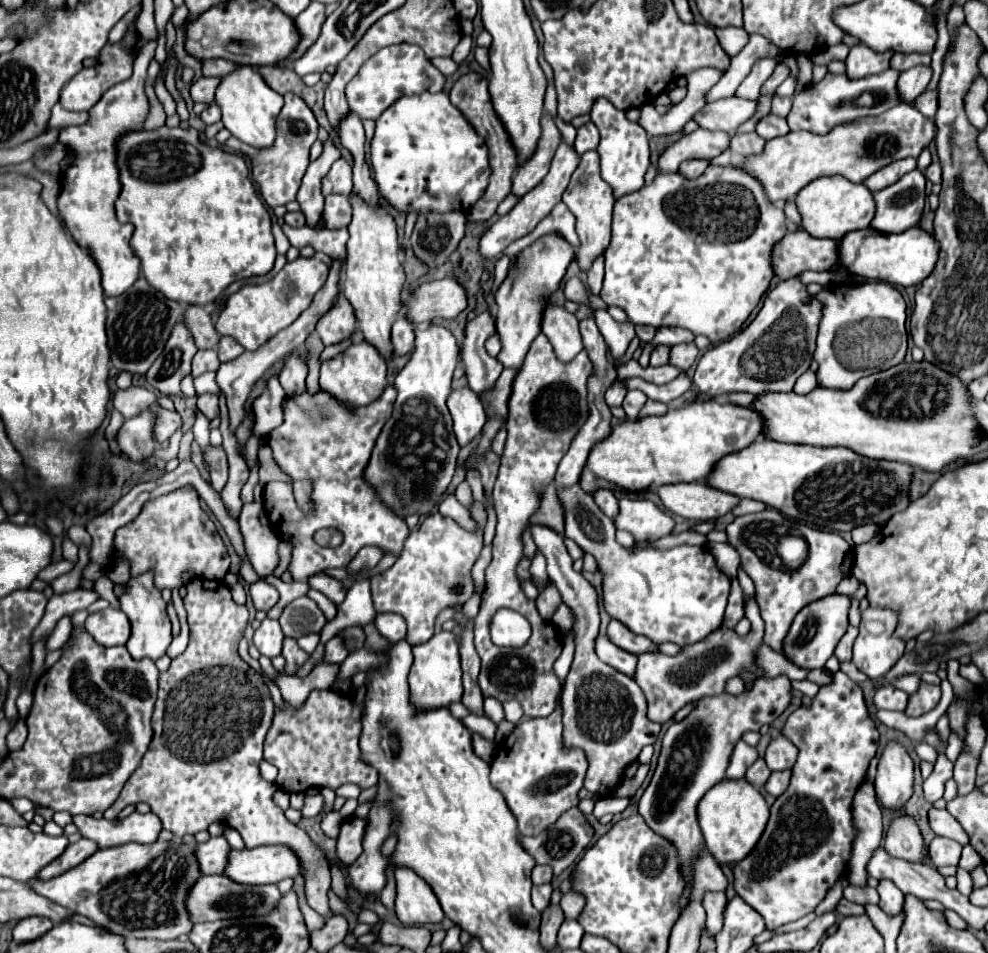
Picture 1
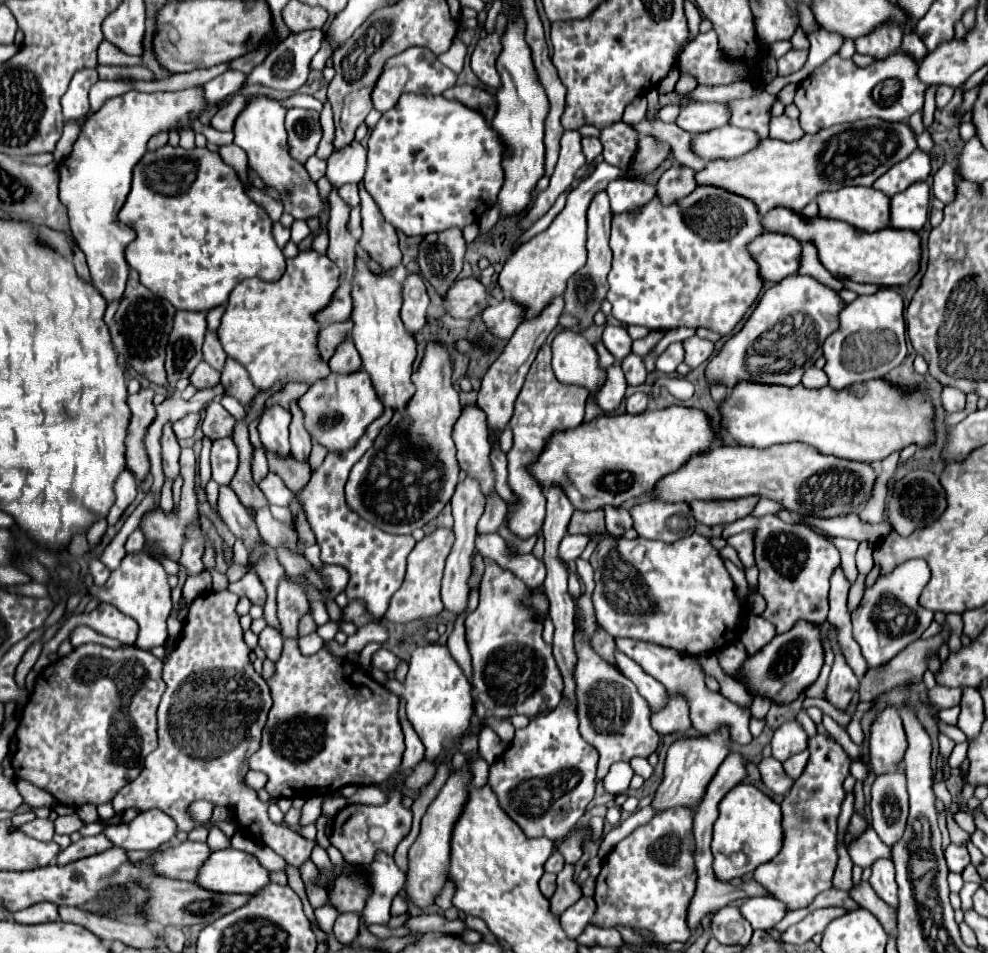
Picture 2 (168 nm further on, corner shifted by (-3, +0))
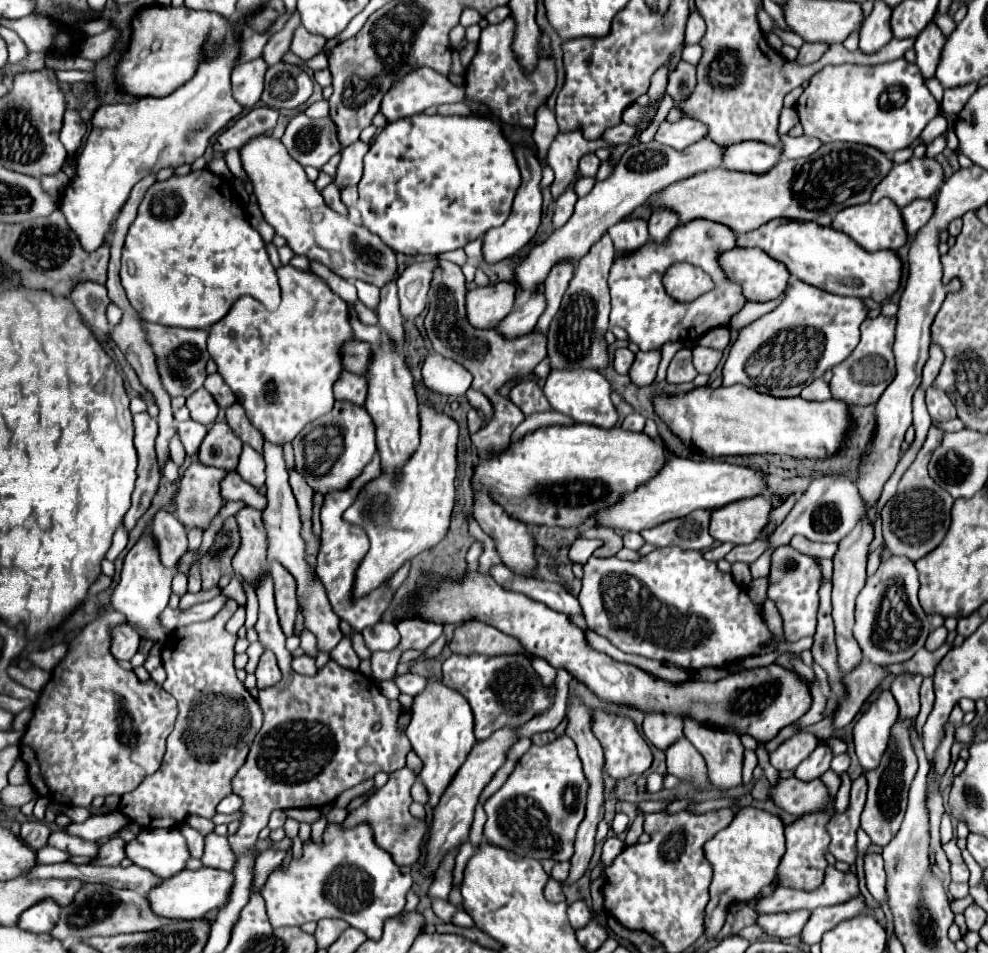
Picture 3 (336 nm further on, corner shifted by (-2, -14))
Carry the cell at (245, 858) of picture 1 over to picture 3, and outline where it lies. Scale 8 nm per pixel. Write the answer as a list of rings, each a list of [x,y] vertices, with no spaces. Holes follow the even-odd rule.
[[[201,868],[201,870],[183,870],[167,880],[161,880],[155,888],[151,888],[145,898],[151,906],[151,910],[157,916],[177,920],[177,918],[199,918],[205,916],[217,908],[221,908],[227,902],[227,892],[231,888],[233,876],[225,870],[215,868]]]

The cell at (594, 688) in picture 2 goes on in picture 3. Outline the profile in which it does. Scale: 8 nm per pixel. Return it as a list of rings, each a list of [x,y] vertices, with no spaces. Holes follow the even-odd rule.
[[[595,712],[595,722],[593,722],[593,732],[599,738],[603,750],[605,750],[605,772],[611,774],[613,778],[627,778],[631,774],[643,774],[651,762],[651,748],[647,746],[645,738],[637,732],[633,720],[629,718],[619,718],[603,712]]]

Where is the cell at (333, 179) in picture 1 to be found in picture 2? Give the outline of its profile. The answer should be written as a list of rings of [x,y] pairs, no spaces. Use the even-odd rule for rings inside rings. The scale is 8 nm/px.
[[[352,142],[344,150],[338,150],[328,158],[326,178],[334,188],[340,188],[344,184],[360,182],[364,178],[364,170],[366,170],[366,150],[362,148],[362,144]]]

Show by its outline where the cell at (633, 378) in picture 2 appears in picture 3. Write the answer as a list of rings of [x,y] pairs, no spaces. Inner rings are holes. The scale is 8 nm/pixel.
[[[649,350],[649,352],[637,352],[635,356],[635,362],[629,370],[629,376],[631,376],[631,382],[637,384],[637,386],[647,386],[655,380],[655,374],[657,374],[657,366],[659,366],[659,360],[661,360],[661,352],[659,350]]]

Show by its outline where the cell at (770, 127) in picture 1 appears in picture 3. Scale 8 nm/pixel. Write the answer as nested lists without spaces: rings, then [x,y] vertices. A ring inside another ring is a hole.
[[[783,136],[783,158],[805,158],[815,154],[821,148],[821,140],[811,138],[811,136],[801,136],[801,138],[791,138]]]

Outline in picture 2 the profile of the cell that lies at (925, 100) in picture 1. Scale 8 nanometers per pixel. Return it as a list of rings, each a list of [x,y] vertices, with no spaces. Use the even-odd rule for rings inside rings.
[[[940,86],[936,92],[936,108],[944,108],[952,100],[954,88],[952,86]]]

